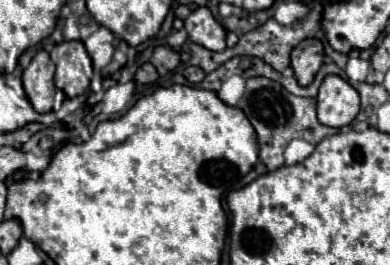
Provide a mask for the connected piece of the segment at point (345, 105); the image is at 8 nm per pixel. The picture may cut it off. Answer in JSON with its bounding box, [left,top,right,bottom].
[317,74,359,126]

